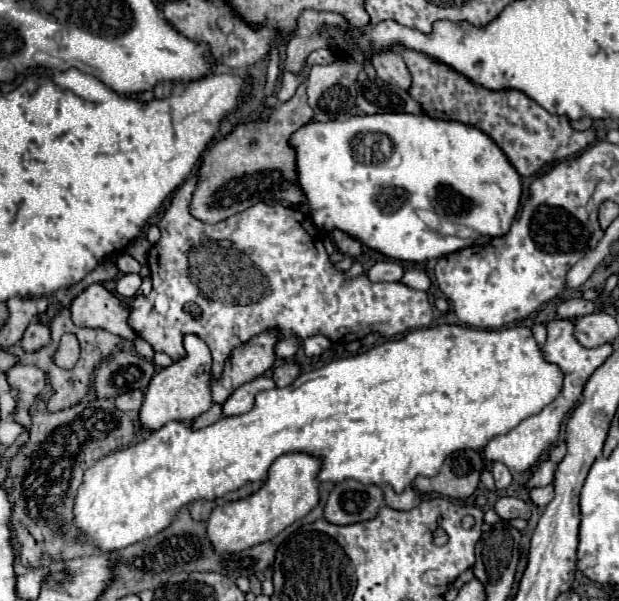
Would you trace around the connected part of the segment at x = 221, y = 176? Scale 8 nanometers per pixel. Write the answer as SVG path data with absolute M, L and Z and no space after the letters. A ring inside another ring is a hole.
M302 83L296 95L286 101L278 103L266 121L252 119L248 123L238 125L230 135L218 139L204 155L200 169L198 169L198 185L190 201L190 215L204 221L204 223L218 223L224 221L258 201L268 199L272 201L286 201L292 205L300 205L306 199L298 189L296 169L294 169L294 151L288 145L290 133L294 129L312 121L312 109L308 105L306 85Z

